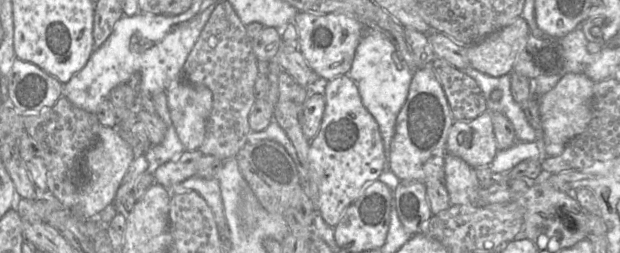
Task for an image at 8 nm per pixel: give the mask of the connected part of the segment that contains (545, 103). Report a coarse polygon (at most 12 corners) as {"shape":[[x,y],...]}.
{"shape":[[568,73],[537,98],[548,157],[583,133],[595,83]]}

